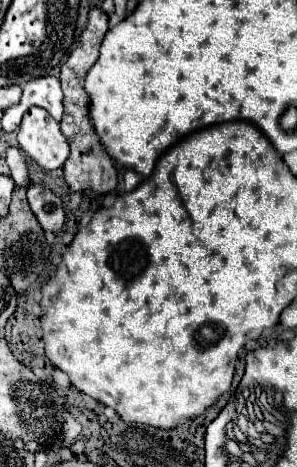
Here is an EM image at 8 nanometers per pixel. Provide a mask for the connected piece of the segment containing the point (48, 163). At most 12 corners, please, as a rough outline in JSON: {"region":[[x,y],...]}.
{"region":[[37,106],[23,116],[21,150],[45,170],[69,146],[59,122]]}

